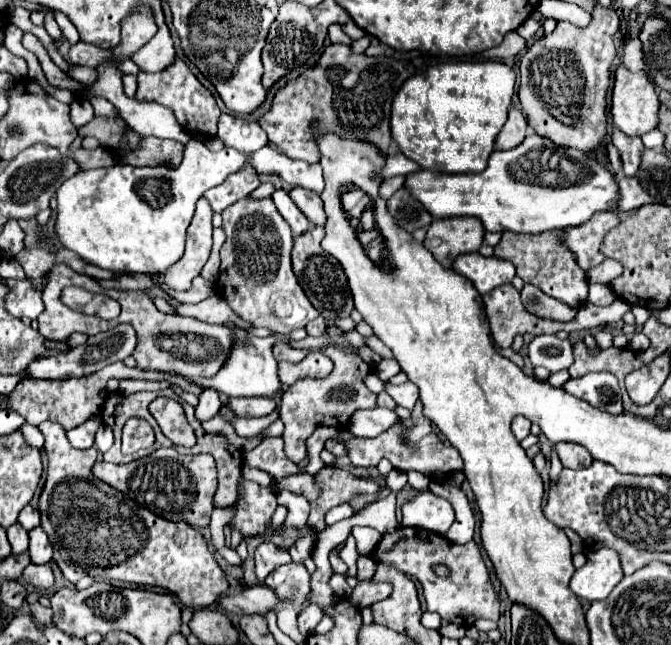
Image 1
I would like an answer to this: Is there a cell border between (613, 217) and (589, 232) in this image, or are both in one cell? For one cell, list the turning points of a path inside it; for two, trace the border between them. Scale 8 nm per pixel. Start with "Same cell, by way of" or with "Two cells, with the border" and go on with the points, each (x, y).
Same cell, by way of (588, 227)

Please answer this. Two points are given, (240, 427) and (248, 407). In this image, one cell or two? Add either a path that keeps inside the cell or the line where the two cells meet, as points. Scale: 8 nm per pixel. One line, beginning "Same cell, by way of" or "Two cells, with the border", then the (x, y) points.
Two cells, with the border (231, 417), (258, 418), (268, 416), (269, 414), (271, 414), (271, 412), (274, 412), (276, 409), (278, 409)

